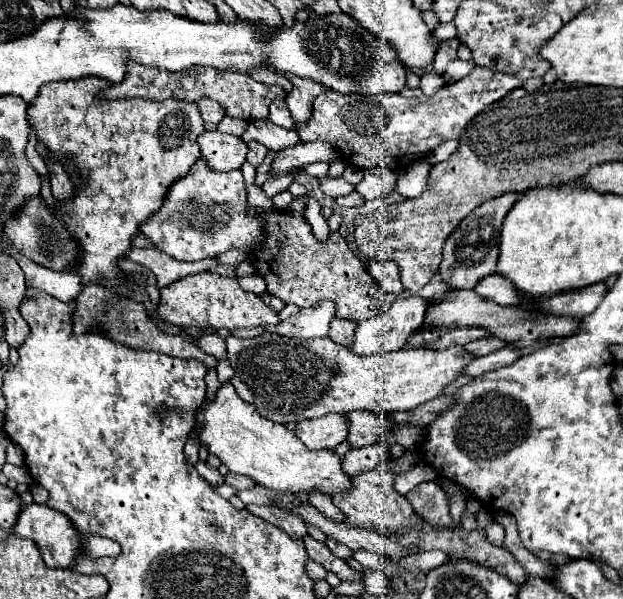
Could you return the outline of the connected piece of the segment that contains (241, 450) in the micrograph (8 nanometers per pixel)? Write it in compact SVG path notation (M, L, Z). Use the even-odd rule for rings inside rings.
M230 383L220 385L216 397L212 401L204 401L194 411L194 419L196 427L192 433L196 433L200 447L206 447L210 455L216 455L232 473L246 475L262 487L292 493L320 489L326 495L350 489L350 477L342 473L342 461L338 455L328 449L308 451L294 431L260 417L250 403L240 399Z

